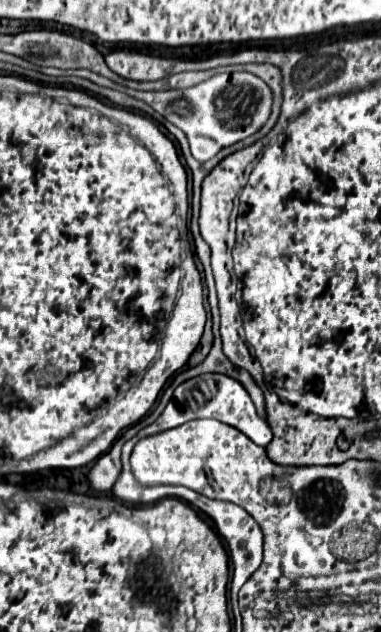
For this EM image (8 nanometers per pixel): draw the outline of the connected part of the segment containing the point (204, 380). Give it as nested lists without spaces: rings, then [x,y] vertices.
[[[204,374],[204,376],[196,376],[196,378],[180,384],[176,388],[170,404],[166,406],[166,410],[160,414],[160,418],[142,430],[142,438],[176,428],[176,426],[180,426],[188,420],[196,420],[196,418],[214,418],[222,424],[228,424],[228,426],[240,430],[244,436],[248,436],[258,446],[266,446],[272,438],[270,428],[258,416],[254,404],[250,402],[250,396],[246,394],[246,390],[242,390],[242,384],[224,374]]]

